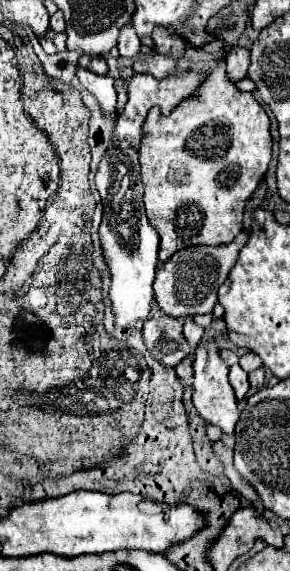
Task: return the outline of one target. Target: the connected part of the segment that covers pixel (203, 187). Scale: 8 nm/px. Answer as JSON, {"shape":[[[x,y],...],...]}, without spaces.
{"shape":[[[224,60],[218,64],[218,68],[208,76],[208,80],[198,88],[196,92],[200,96],[200,100],[184,100],[182,104],[178,104],[178,108],[174,108],[168,116],[158,116],[158,114],[150,114],[142,126],[142,140],[140,140],[140,148],[138,148],[138,156],[140,156],[140,176],[144,182],[144,206],[146,206],[146,214],[150,218],[150,224],[156,228],[156,232],[160,234],[160,260],[166,262],[176,250],[184,248],[184,246],[192,246],[192,244],[228,244],[232,242],[240,232],[242,232],[242,220],[244,220],[244,212],[246,212],[246,202],[252,198],[252,194],[256,192],[256,188],[260,186],[260,182],[264,180],[264,174],[268,170],[268,164],[272,160],[272,134],[270,134],[270,118],[264,112],[264,108],[256,102],[256,98],[252,96],[252,92],[240,92],[228,78],[226,78],[226,64]]]}

